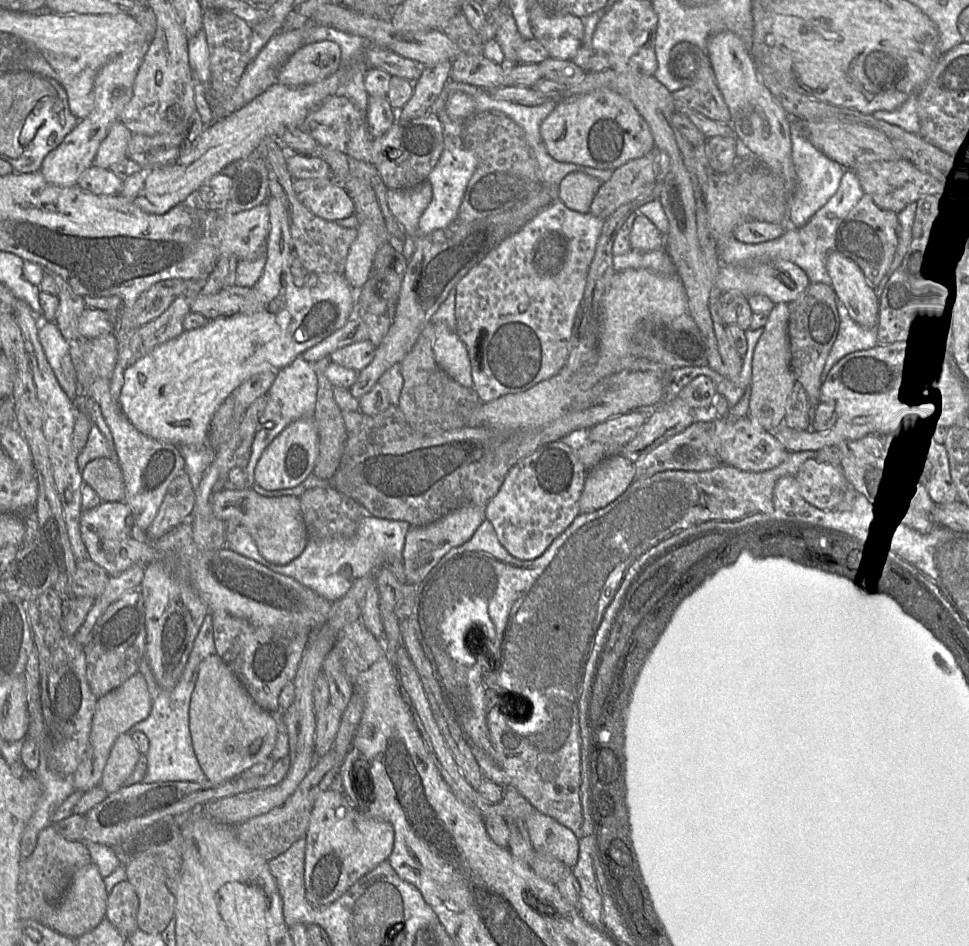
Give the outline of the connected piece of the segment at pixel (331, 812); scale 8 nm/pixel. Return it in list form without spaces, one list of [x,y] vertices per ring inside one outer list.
[[[329,788],[315,801],[306,839],[306,898],[315,907],[325,907],[378,864],[388,860],[394,846],[394,829],[391,823],[373,818],[353,806],[341,790]]]

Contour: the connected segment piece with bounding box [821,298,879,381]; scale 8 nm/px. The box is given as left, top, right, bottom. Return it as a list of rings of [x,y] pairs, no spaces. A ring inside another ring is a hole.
[[[838,298],[837,308],[840,316],[840,328],[822,371],[822,381],[833,365],[846,355],[879,345],[878,325],[872,328],[862,327],[851,318],[848,309]]]

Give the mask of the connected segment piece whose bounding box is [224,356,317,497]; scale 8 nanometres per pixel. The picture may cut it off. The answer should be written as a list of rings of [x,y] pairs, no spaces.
[[[302,356],[295,358],[290,365],[277,371],[276,379],[266,395],[267,403],[259,417],[251,445],[250,458],[246,466],[247,485],[237,486],[227,479],[224,489],[250,488],[265,497],[280,496],[280,491],[283,489],[268,491],[258,485],[254,478],[254,471],[263,451],[289,424],[301,418],[313,418],[317,396],[317,377],[313,363],[306,361]]]

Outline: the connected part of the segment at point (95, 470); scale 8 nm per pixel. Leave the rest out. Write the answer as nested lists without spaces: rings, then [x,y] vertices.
[[[107,457],[91,460],[82,472],[83,483],[91,486],[101,500],[124,501],[125,481],[117,461]]]

